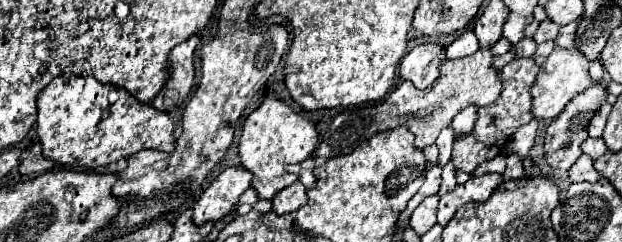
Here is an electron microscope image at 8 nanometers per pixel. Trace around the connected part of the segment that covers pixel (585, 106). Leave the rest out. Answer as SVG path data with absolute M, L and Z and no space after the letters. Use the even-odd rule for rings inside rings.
M594 82L590 88L586 88L584 92L580 92L578 96L574 96L566 108L562 110L560 116L556 116L548 130L546 130L546 140L544 140L544 156L546 156L546 162L552 166L552 168L562 168L562 170L568 170L580 156L582 156L582 142L588 138L588 124L590 120L594 118L596 110L606 104L606 82Z

